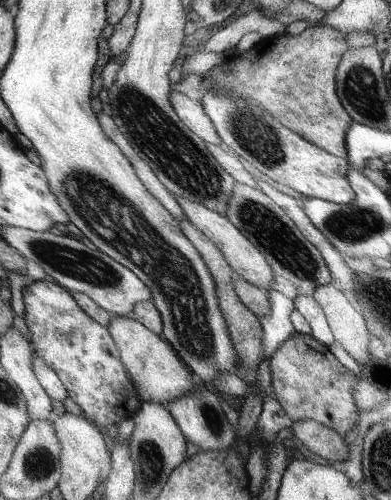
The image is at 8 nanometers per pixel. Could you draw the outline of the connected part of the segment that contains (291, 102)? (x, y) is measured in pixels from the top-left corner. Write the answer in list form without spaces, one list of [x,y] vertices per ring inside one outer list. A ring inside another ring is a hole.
[[[320,24],[310,25],[302,34],[285,35],[261,40],[247,51],[237,52],[229,56],[208,73],[212,78],[211,84],[202,77],[202,89],[219,90],[219,93],[233,97],[246,97],[257,100],[260,106],[264,105],[275,117],[278,117],[288,128],[300,133],[312,144],[327,150],[330,154],[340,158],[349,158],[347,147],[347,132],[354,122],[352,115],[346,110],[340,100],[337,90],[337,70],[344,53],[351,46],[347,41],[347,34],[331,26]]]

